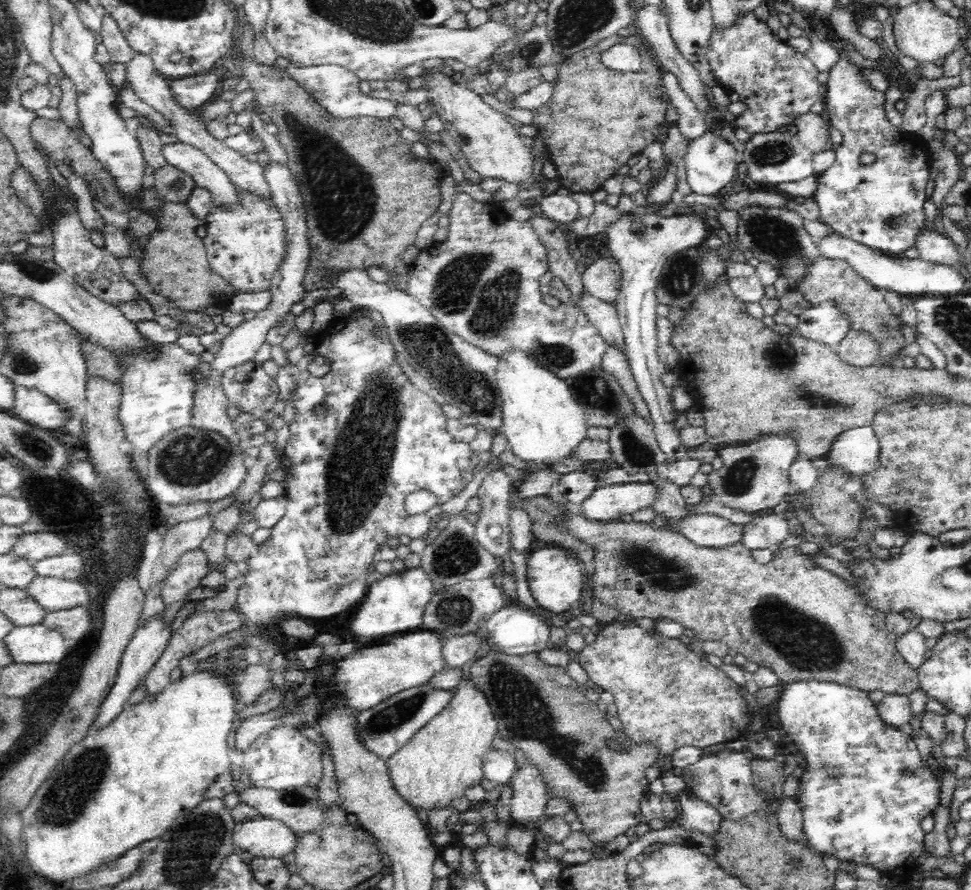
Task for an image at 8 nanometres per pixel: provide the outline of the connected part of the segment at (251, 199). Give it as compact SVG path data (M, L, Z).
M238 186L243 204L234 210L212 210L206 218L206 236L203 241L211 269L232 283L238 292L258 292L267 290L270 277L281 264L285 253L284 237L286 229L282 215L272 205L258 201L254 195L244 193Z

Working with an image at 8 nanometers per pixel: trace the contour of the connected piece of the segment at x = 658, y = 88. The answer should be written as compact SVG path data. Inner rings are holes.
M616 33L599 40L592 48L580 50L566 57L564 64L557 68L556 79L551 82L553 95L544 106L534 111L533 125L536 127L538 137L546 144L547 156L557 169L563 192L586 192L592 195L596 190L602 189L604 182L612 178L630 157L642 153L659 134L666 131L669 94L664 87L661 67L655 61L643 37L629 35L622 40L639 50L641 68L638 72L610 70L601 62L602 54L619 41L621 38Z

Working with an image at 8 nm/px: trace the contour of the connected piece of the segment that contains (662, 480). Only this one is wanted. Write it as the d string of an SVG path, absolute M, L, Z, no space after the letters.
M658 473L652 476L649 483L655 486L655 497L652 505L656 513L672 517L674 521L677 521L681 516L691 512L680 493L680 485L664 476L658 476Z

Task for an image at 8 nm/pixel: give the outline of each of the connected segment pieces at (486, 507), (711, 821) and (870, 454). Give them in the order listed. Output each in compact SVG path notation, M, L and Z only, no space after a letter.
M494 469L485 476L484 481L478 489L477 495L481 498L482 508L478 512L478 520L475 524L477 531L478 543L486 548L486 551L500 557L502 559L502 572L505 574L513 574L513 562L508 552L511 550L510 535L510 490L512 490L512 480L508 474L502 469Z
M686 787L676 794L682 806L682 823L685 829L700 831L709 837L719 829L722 815L712 803L702 800L692 789Z
M860 426L840 432L824 457L834 467L855 476L878 468L879 443L871 426Z

